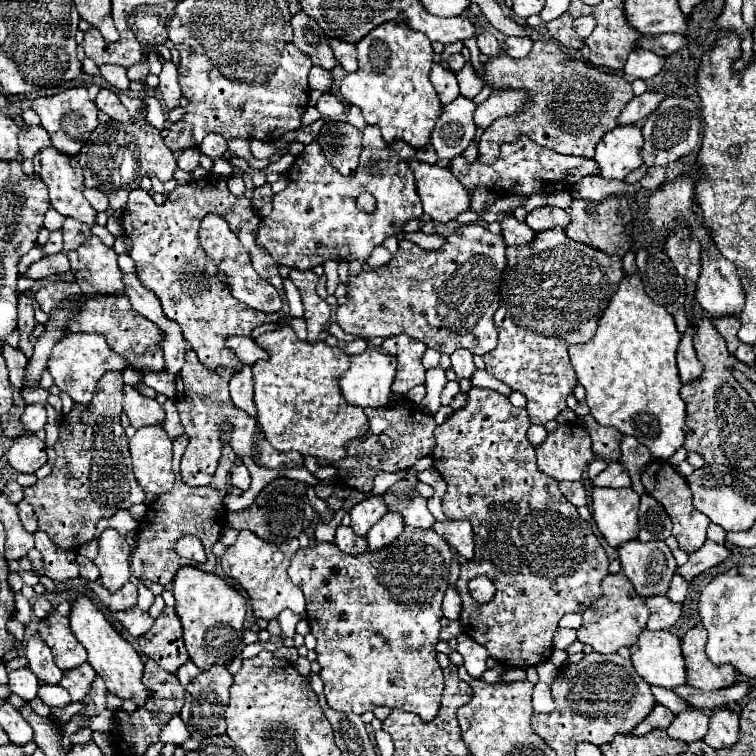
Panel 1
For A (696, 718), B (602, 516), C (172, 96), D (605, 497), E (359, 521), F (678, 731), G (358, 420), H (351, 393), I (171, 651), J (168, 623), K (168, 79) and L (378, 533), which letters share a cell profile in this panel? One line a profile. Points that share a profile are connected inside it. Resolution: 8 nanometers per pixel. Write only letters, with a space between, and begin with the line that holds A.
A F
B D
C K
E
G
H
I J
L

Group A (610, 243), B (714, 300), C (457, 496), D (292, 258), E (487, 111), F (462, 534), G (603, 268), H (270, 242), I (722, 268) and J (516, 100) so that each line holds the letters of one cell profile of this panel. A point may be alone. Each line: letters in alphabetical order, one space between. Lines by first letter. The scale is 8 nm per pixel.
A
B I
C
D H
E J
F
G

